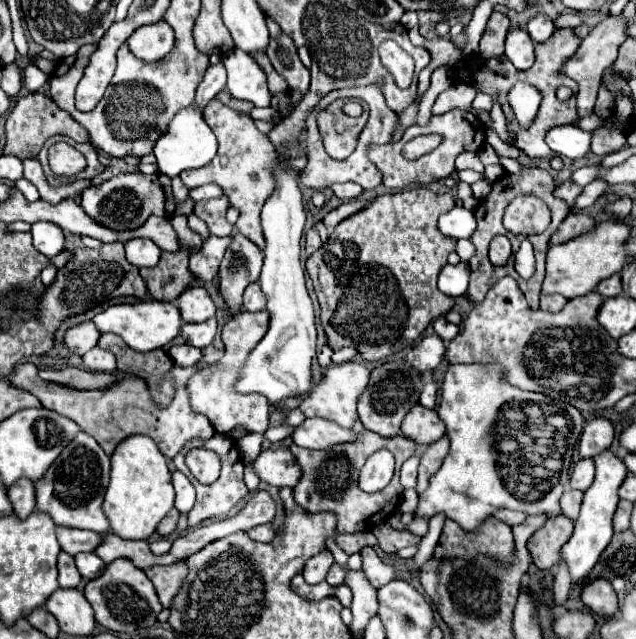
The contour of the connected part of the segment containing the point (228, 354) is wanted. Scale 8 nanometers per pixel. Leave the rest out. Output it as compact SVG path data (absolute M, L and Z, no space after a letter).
M245 311L243 315L235 315L225 327L223 327L223 343L225 343L225 355L221 361L215 365L209 365L201 369L197 375L189 379L189 395L191 395L191 405L197 413L203 413L211 425L215 427L217 433L227 433L237 425L243 425L247 431L255 433L265 433L269 425L269 401L259 395L259 393L247 393L241 395L235 391L235 381L239 377L241 367L247 361L247 355L257 347L261 337L265 337L269 329L269 313L267 311L257 311L249 313Z

